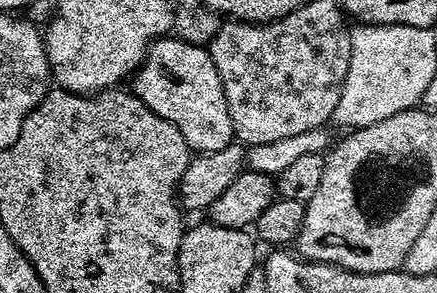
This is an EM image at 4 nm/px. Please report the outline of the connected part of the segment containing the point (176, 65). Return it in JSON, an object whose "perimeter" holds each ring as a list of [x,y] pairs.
{"perimeter":[[[161,38],[148,49],[131,84],[131,91],[146,102],[154,114],[178,126],[193,153],[222,150],[233,143],[232,119],[222,90],[222,78],[207,47],[175,38]]]}

